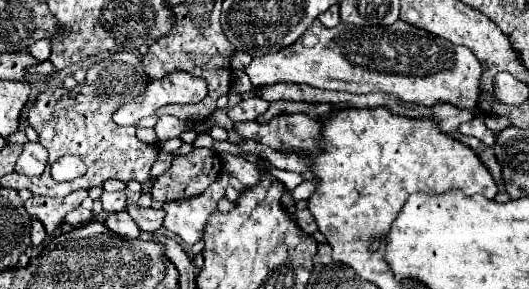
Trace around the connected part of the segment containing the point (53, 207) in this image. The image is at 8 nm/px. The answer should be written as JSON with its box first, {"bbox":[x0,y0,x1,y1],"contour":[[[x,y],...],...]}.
{"bbox":[24,190,86,236],"contour":[[[76,190],[64,198],[48,198],[48,196],[32,196],[24,202],[24,208],[30,216],[36,216],[44,226],[46,234],[54,236],[56,228],[62,224],[64,216],[78,208],[86,198],[86,190]]]}

